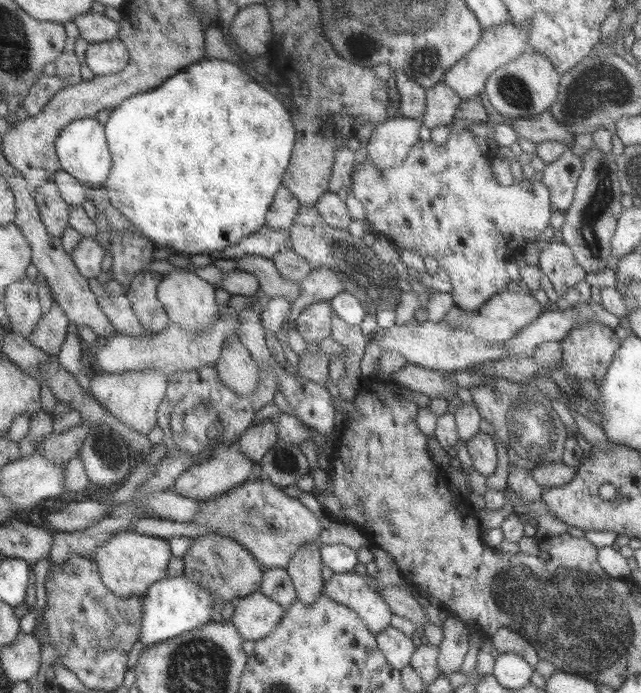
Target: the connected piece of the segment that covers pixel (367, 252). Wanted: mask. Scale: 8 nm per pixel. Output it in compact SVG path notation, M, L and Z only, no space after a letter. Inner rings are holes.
M301 206L289 229L288 238L294 251L308 260L313 270L332 268L344 284L344 291L356 296L362 303L370 303L378 310L395 310L405 287L396 285L394 264L385 263L368 247L362 238L354 237L348 230L332 228L315 207Z

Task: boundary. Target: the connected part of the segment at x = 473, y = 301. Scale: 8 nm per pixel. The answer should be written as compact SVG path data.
M479 96L463 100L459 104L453 123L449 125L451 132L445 144L438 146L438 144L435 144L432 141L418 140L418 142L416 142L416 144L410 149L406 160L400 163L400 165L396 165L396 167L378 169L372 161L365 160L363 164L360 164L360 166L351 172L352 192L356 199L358 199L358 201L360 201L364 206L366 211L366 222L370 226L368 231L376 234L378 237L384 237L394 243L399 252L403 249L414 250L422 257L423 260L426 256L434 257L438 261L438 266L443 268L450 276L453 286L450 294L452 295L455 305L464 310L476 310L480 308L495 294L500 293L506 288L507 284L511 282L511 278L506 270L506 268L508 268L508 264L506 264L506 262L514 261L514 258L516 258L518 254L522 253L524 244L533 243L536 239L538 239L538 237L542 236L542 233L548 229L548 222L550 222L550 216L552 216L552 210L550 207L550 189L548 189L542 181L529 179L514 183L510 186L500 186L500 184L496 182L496 176L494 176L492 166L490 166L490 158L482 158L482 156L486 156L486 154L484 154L484 152L476 146L476 141L474 141L475 135L472 134L472 130L468 128L468 126L470 126L470 124L474 124L474 122L487 123L487 121L488 112L486 112L486 108L482 106L482 100L480 100Z

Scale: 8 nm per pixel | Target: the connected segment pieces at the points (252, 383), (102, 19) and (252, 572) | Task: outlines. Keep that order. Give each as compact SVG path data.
M236 336L226 340L221 349L221 358L214 366L222 384L238 395L250 395L260 379L260 370L250 351L244 348L244 343L238 341Z
M94 11L73 18L86 42L108 42L118 39L120 25L103 13Z
M208 534L194 539L190 550L182 558L184 570L182 574L196 579L210 593L216 596L217 604L234 601L239 597L245 597L256 593L261 588L264 573L260 569L257 558L236 540L220 534Z

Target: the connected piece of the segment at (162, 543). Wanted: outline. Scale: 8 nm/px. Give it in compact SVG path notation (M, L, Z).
M124 528L116 532L92 558L100 567L101 578L108 590L122 598L140 596L149 592L150 586L168 577L168 562L173 557L168 540L152 535L137 534Z

